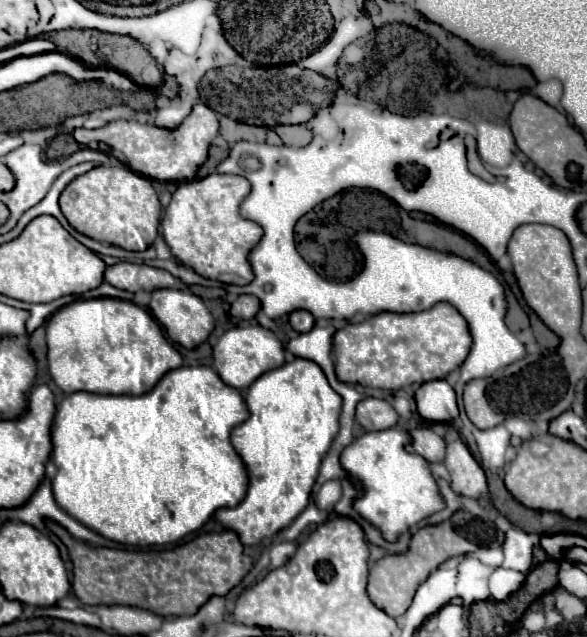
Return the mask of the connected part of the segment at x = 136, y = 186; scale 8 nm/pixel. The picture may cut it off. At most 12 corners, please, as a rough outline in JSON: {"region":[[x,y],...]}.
{"region":[[126,165],[94,167],[62,191],[82,235],[146,251],[160,201]]}

